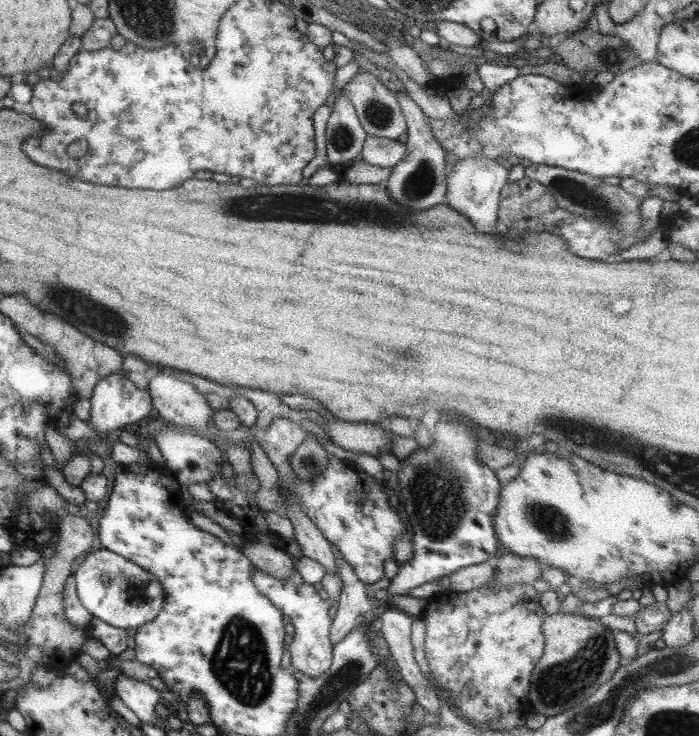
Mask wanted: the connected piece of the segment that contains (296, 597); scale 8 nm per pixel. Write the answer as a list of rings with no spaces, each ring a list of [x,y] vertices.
[[[255,568],[252,572],[251,580],[255,583],[256,589],[261,595],[268,598],[282,615],[291,619],[293,627],[293,638],[289,646],[286,647],[285,664],[290,671],[300,672],[305,676],[315,678],[322,672],[327,672],[331,664],[332,644],[330,643],[329,630],[332,624],[329,618],[329,601],[319,597],[313,585],[304,583],[300,575],[294,569],[292,575],[287,580],[277,580]]]

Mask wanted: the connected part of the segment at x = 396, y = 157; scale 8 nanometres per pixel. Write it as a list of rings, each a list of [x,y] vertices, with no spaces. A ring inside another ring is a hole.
[[[368,135],[362,144],[359,157],[371,166],[391,168],[403,158],[405,147],[406,144],[400,144],[397,140]]]

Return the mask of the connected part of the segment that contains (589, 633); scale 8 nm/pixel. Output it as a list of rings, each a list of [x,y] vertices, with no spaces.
[[[556,613],[542,620],[543,650],[530,672],[527,700],[530,710],[550,717],[577,706],[618,667],[619,656],[611,633],[597,622],[578,613]]]

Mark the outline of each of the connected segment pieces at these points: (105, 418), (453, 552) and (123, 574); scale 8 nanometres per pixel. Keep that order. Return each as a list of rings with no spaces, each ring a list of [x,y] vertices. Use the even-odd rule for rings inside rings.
[[[113,372],[109,376],[99,380],[94,386],[92,395],[88,401],[90,402],[90,409],[87,424],[99,435],[104,435],[110,430],[115,430],[115,428],[151,416],[149,411],[151,410],[152,402],[148,391],[138,389],[121,372]]]
[[[439,420],[435,426],[435,434],[422,436],[419,449],[413,451],[406,459],[399,461],[397,474],[397,490],[395,493],[403,502],[403,512],[407,524],[411,528],[411,545],[413,556],[410,561],[398,564],[396,575],[389,580],[386,588],[388,596],[407,595],[407,591],[425,582],[450,575],[457,569],[486,562],[497,552],[497,539],[493,531],[493,516],[497,506],[499,482],[494,472],[487,468],[478,458],[474,450],[477,444],[473,439],[473,428],[457,423]]]
[[[101,548],[90,551],[71,574],[76,582],[76,595],[92,618],[125,632],[139,629],[155,619],[162,608],[163,593],[159,581],[121,556]]]

